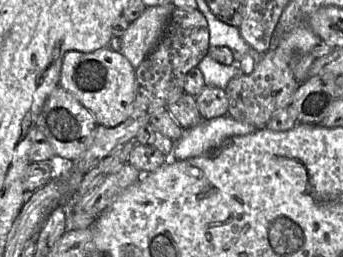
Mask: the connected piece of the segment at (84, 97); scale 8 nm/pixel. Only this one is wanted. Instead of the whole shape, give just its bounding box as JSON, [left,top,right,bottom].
[59,46,135,128]

